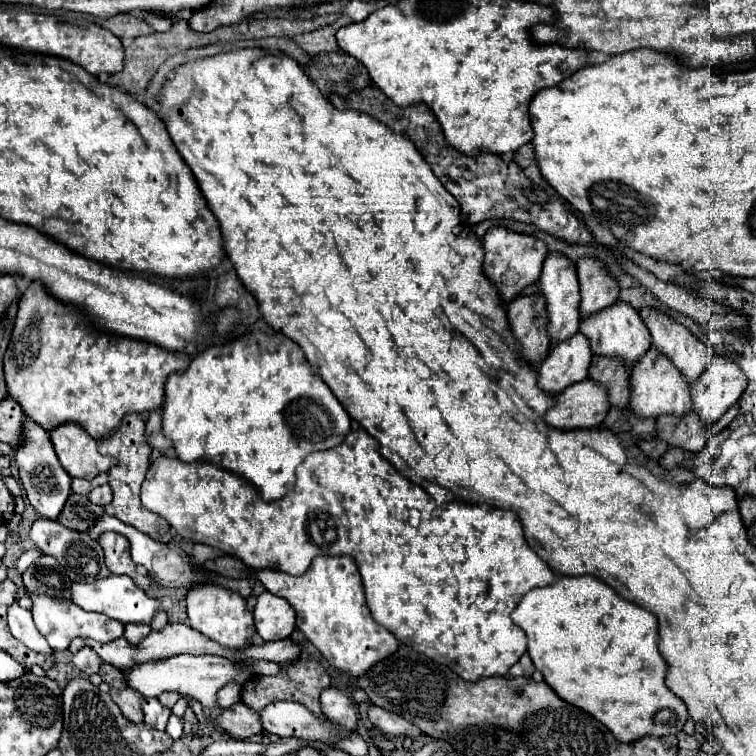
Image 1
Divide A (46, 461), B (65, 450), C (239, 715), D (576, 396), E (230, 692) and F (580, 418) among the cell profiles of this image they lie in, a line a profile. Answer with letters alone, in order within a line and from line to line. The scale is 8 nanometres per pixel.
A
B
C
D F
E

